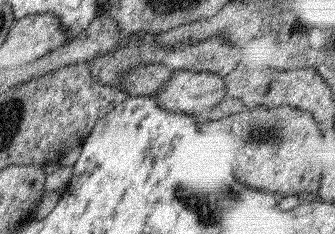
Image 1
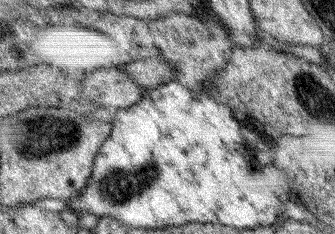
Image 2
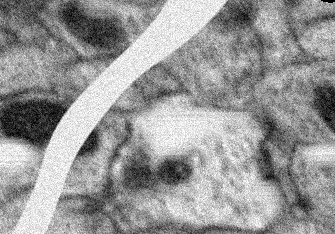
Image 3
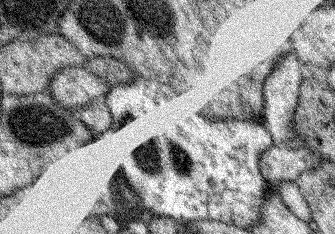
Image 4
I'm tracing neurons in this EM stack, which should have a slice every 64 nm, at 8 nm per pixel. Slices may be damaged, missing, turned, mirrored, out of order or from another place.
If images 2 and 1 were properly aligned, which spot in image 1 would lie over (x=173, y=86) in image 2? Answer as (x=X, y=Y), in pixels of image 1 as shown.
(x=139, y=101)

